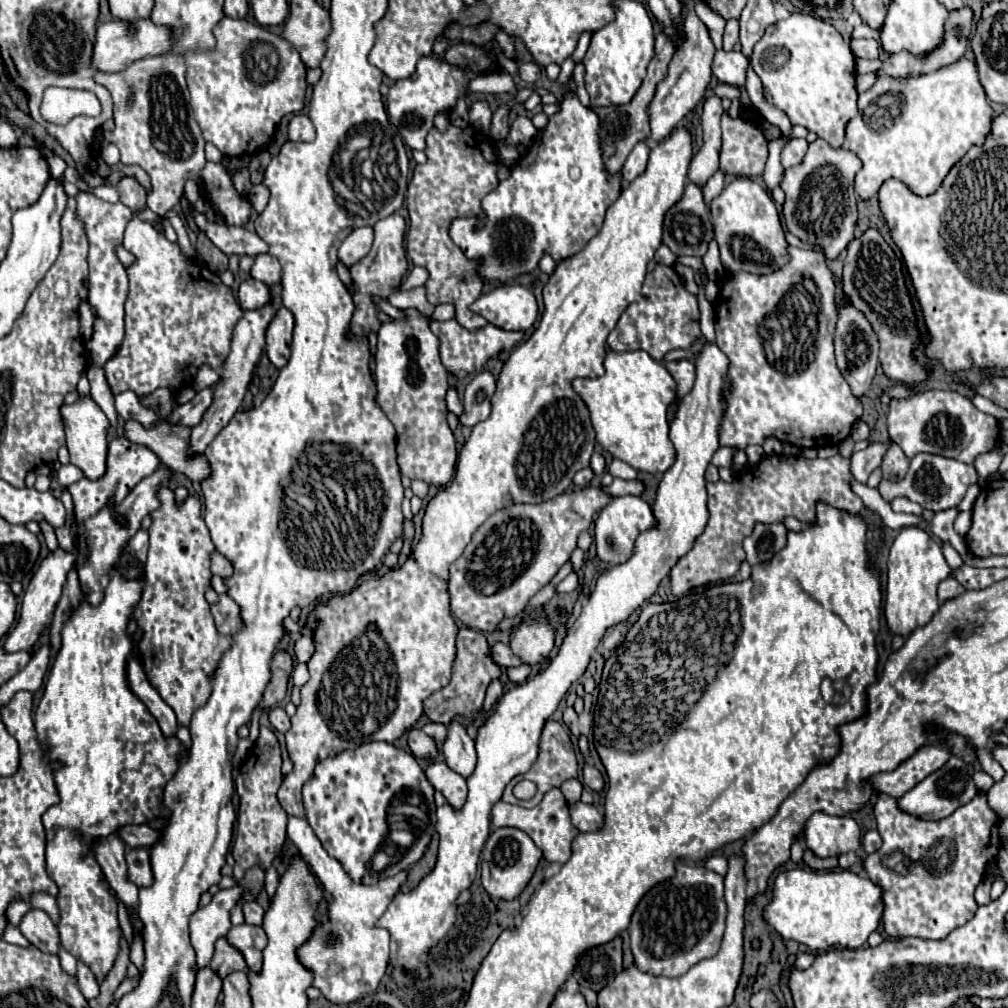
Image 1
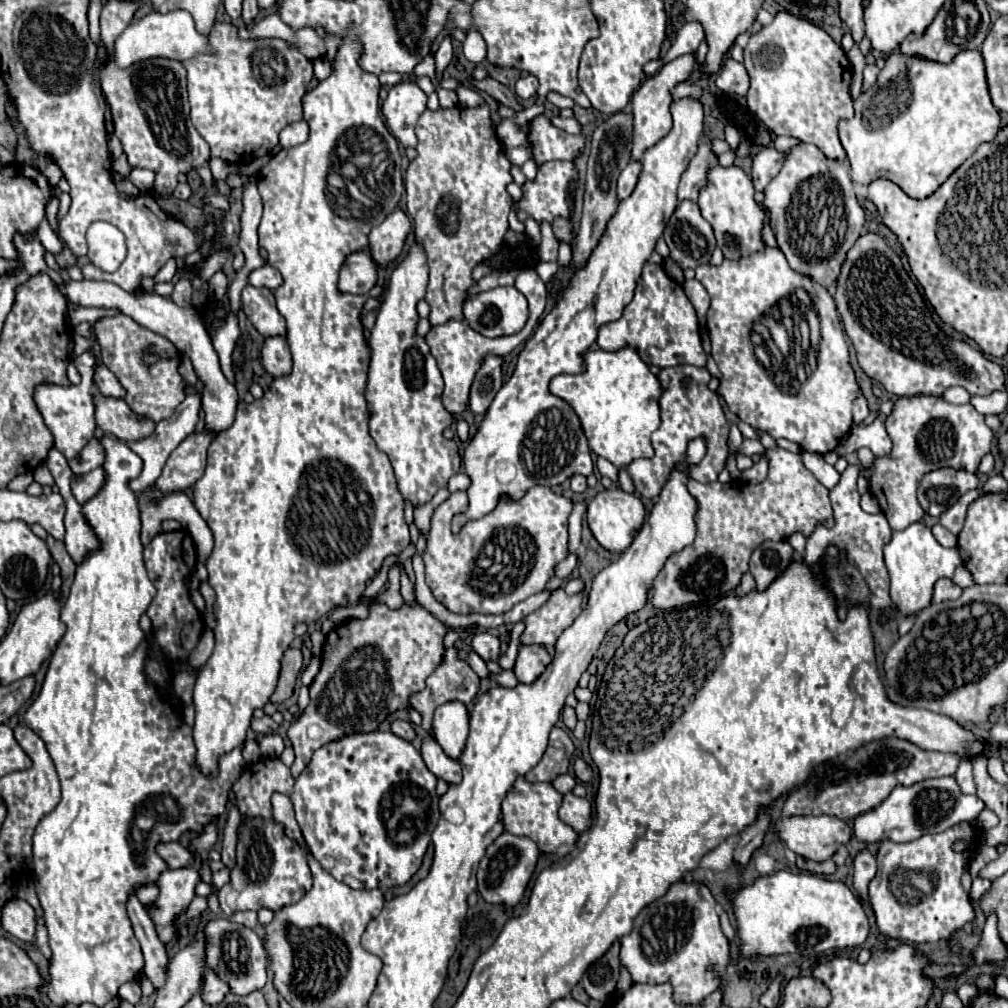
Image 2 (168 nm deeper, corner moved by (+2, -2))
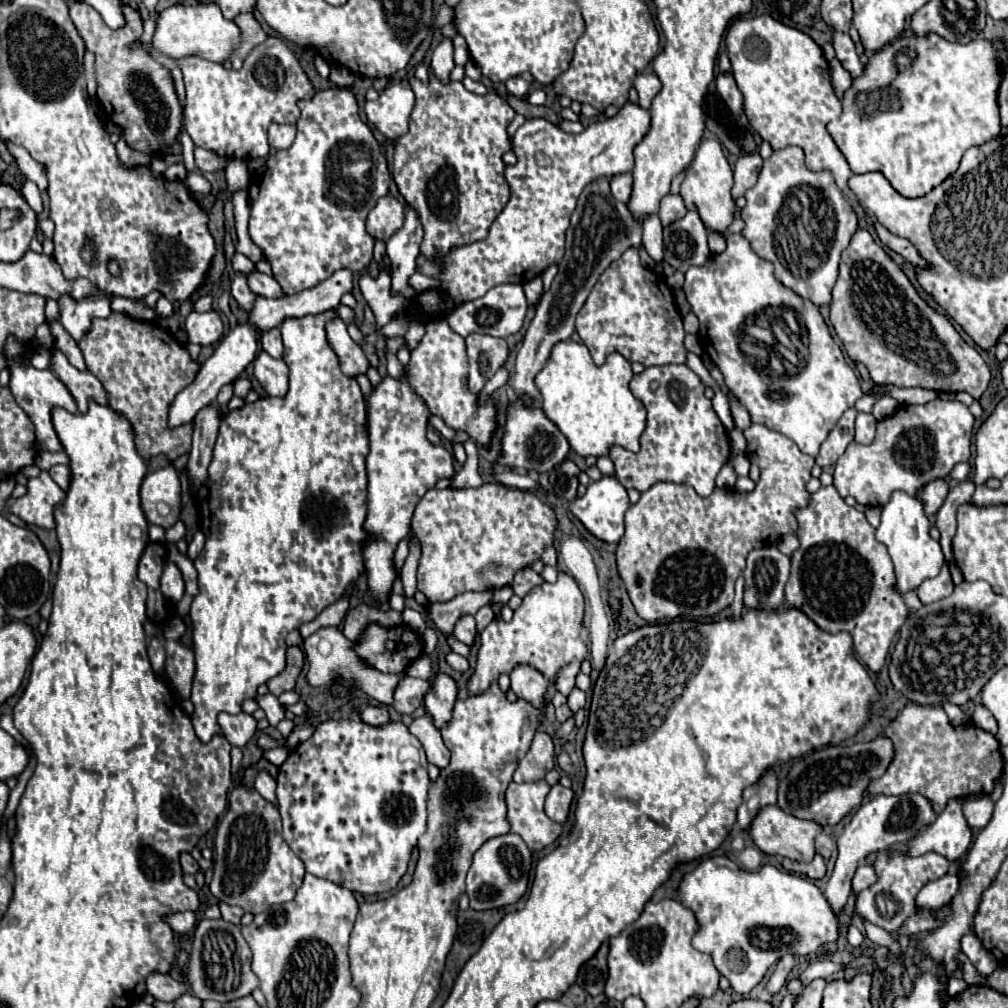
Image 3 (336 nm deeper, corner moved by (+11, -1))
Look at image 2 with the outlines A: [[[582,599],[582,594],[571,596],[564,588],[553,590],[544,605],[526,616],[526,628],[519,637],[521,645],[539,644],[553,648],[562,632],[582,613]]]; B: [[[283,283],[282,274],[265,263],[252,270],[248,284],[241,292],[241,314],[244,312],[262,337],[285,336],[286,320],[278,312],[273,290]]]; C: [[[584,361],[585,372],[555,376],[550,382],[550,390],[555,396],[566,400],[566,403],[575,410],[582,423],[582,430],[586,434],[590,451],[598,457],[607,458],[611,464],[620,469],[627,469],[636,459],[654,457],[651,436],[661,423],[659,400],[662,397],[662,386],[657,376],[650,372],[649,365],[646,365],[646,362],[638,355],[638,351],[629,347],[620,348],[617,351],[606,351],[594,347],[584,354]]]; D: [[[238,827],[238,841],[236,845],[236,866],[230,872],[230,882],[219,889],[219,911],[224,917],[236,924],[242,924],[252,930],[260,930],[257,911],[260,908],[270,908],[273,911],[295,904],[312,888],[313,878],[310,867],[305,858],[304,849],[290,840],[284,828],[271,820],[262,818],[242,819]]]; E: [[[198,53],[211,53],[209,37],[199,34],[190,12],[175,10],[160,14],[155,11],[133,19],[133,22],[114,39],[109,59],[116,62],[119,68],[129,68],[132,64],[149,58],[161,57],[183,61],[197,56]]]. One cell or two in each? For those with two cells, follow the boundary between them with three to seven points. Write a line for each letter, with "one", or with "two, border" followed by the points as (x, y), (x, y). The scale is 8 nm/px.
A: one
B: two, border (248, 284), (250, 283), (257, 287), (268, 287), (272, 291)
C: one
D: two, border (256, 911), (239, 910), (229, 917)
E: one

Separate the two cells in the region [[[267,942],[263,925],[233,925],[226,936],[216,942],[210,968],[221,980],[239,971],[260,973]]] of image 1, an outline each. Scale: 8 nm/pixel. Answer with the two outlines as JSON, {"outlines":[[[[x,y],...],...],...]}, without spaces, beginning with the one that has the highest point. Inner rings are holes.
{"outlines":[[[[246,923],[233,925],[225,937],[228,944],[242,954],[247,971],[260,973],[264,947],[268,942],[263,925],[254,926]]],[[[222,937],[216,942],[210,968],[221,980],[227,978],[229,974],[247,971],[246,961],[242,958],[242,954],[228,944],[226,937]]]]}

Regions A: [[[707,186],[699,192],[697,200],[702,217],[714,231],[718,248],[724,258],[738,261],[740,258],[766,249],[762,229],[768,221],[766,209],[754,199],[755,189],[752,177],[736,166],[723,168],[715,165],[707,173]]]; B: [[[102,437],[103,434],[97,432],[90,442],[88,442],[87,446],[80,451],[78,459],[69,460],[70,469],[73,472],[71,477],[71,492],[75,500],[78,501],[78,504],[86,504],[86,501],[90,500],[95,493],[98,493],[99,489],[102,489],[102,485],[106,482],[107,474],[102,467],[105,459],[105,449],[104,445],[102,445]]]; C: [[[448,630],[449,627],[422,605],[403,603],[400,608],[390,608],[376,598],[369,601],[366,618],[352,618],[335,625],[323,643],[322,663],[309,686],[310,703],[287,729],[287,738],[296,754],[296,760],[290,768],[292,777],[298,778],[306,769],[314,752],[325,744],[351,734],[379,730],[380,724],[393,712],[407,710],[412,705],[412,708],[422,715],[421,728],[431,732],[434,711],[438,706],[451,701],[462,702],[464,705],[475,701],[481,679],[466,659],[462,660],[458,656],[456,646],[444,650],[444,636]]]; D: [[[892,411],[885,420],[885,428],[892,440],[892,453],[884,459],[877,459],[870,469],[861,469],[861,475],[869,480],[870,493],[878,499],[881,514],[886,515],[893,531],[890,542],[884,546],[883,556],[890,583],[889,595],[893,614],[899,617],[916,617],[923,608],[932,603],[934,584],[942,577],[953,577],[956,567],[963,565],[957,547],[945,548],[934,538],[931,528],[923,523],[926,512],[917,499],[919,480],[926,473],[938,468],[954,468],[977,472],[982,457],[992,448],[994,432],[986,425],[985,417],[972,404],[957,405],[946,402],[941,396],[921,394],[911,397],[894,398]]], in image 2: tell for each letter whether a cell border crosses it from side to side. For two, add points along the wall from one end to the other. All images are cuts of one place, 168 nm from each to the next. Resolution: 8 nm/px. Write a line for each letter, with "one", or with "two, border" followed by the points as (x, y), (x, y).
A: one
B: two, border (101, 465), (81, 475), (73, 475)
C: two, border (445, 650), (440, 663), (425, 680), (425, 686), (409, 697), (410, 705)
D: two, border (922, 521), (914, 521), (902, 529), (893, 531)

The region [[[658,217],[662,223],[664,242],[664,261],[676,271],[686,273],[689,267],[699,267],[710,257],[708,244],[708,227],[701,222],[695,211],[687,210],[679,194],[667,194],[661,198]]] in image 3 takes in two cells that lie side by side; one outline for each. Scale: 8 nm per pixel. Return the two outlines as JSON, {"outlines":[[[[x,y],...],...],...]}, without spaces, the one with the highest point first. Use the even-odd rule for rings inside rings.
{"outlines":[[[[667,194],[661,198],[658,217],[661,220],[662,228],[668,227],[674,221],[678,221],[686,214],[683,198],[679,194]]],[[[688,210],[681,219],[674,221],[668,227],[662,228],[664,242],[664,261],[676,271],[686,273],[689,267],[699,267],[706,263],[710,257],[708,244],[708,227],[701,222],[701,218],[695,211]]]]}

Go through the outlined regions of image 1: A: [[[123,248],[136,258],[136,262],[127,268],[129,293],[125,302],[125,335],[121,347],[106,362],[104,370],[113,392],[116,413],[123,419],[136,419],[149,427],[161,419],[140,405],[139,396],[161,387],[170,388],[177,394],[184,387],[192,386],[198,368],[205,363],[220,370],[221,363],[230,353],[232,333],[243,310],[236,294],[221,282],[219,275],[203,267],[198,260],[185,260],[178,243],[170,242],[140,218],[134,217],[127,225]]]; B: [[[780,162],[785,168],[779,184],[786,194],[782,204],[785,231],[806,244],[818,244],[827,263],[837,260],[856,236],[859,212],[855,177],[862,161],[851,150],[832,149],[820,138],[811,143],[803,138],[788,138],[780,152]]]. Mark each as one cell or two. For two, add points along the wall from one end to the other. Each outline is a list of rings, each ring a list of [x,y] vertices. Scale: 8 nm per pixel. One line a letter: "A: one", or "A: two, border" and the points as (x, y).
A: two, border (113, 395), (120, 390), (130, 389), (138, 397)
B: two, border (809, 143), (801, 162), (788, 166), (785, 169)

